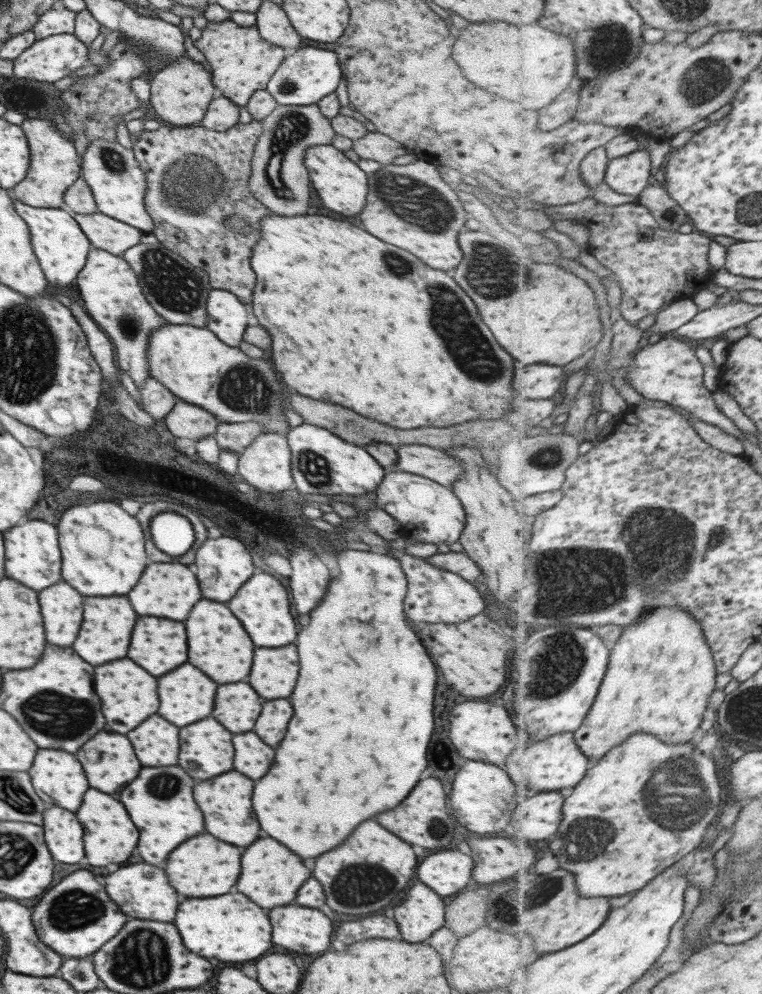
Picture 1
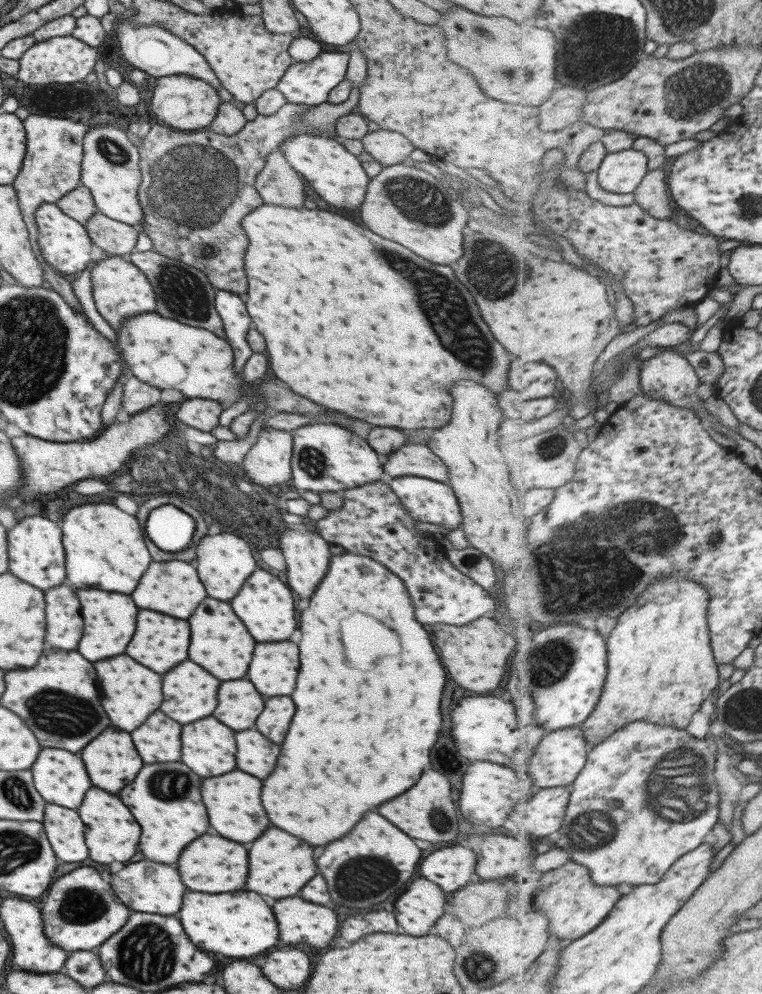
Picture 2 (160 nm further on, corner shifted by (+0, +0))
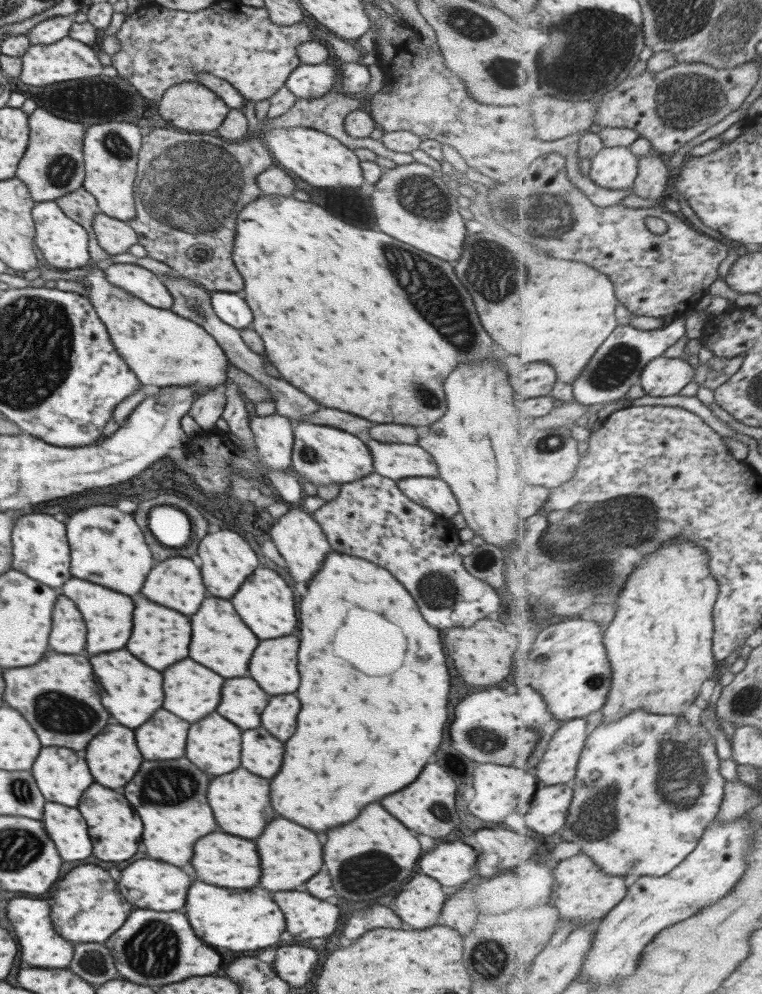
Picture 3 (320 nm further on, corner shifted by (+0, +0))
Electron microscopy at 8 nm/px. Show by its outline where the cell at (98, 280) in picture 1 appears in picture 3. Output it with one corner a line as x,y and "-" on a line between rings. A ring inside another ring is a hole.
113,263
103,272
107,282
149,303
149,306
169,309
173,304
172,296
157,274
141,266

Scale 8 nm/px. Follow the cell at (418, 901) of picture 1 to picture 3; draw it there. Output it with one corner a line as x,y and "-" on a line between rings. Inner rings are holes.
415,876
399,890
389,908
413,930
423,930
435,924
445,900
443,892
445,889
433,878

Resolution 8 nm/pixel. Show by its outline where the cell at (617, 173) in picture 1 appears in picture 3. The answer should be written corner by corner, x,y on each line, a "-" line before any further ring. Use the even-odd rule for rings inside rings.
605,147
592,158
589,175
603,188
631,188
638,177
638,158
630,147

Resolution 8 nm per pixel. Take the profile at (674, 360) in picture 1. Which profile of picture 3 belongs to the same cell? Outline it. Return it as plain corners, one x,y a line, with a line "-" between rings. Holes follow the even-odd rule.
662,355
644,368
639,384
651,396
675,396
695,377
696,367
689,362

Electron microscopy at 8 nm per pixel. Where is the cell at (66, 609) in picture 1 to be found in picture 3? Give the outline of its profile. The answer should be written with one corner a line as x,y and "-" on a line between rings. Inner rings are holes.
57,596
51,614
49,648
61,654
79,654
85,648
85,626
83,620
65,596

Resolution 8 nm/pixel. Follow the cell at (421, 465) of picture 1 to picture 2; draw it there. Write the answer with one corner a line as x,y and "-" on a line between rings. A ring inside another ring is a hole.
405,444
385,458
381,464
386,478
417,475
421,478
435,479
437,482
447,480
445,466
435,458
427,446

